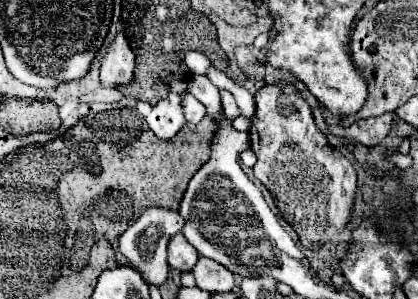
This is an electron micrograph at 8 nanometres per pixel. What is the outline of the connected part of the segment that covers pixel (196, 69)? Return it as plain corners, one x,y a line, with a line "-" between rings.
188,52
184,62
186,62
186,66
190,68
192,74
206,74
208,68
210,68
210,60
200,52

